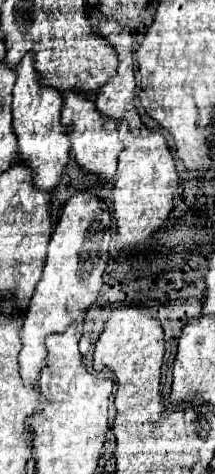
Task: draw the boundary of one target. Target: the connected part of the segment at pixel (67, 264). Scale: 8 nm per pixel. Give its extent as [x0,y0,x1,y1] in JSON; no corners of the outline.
[19,191,109,387]

